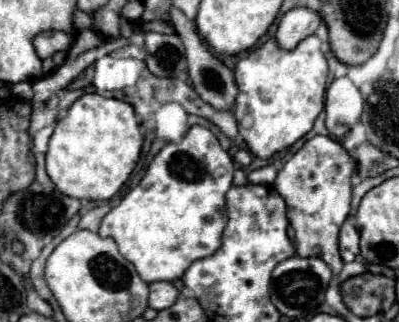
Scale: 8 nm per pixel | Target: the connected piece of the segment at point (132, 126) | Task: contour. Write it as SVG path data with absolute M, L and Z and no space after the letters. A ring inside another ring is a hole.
M97 93L79 97L67 109L57 121L51 141L47 151L47 175L63 195L87 201L111 199L127 183L143 147L143 135L133 107Z

